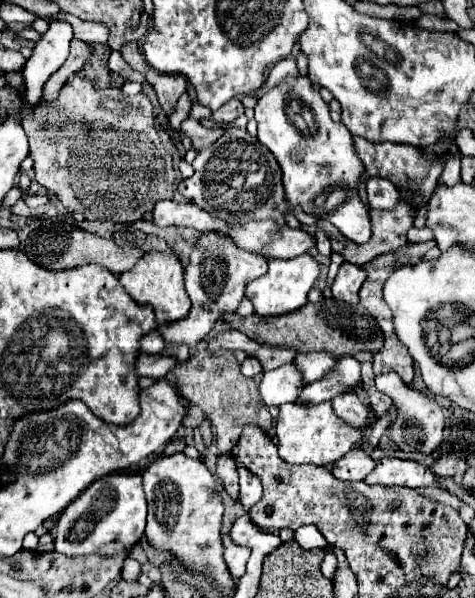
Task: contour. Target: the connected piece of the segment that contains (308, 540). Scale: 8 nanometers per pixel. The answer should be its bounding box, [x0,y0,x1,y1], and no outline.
[294,526,328,550]

